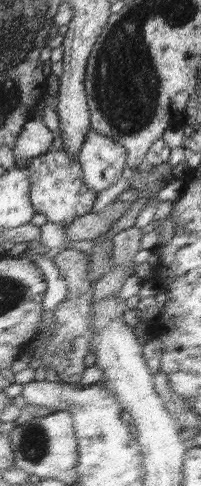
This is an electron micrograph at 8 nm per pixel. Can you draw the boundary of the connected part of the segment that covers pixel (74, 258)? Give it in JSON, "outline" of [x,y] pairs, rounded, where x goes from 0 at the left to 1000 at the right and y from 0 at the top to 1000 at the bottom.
{"outline":[[[363,510],[328,512],[328,516],[308,516],[308,521],[289,521],[264,529],[264,539],[289,547],[299,562],[333,580],[338,609],[269,640],[279,677],[269,677],[264,691],[229,718],[219,718],[219,730],[209,730],[199,743],[214,759],[264,759],[303,784],[348,790],[383,790],[408,782],[408,770],[428,761],[418,737],[443,722],[443,704],[463,693],[448,652],[468,623],[468,578],[438,562],[433,551],[448,547],[438,529],[438,523]]]}

